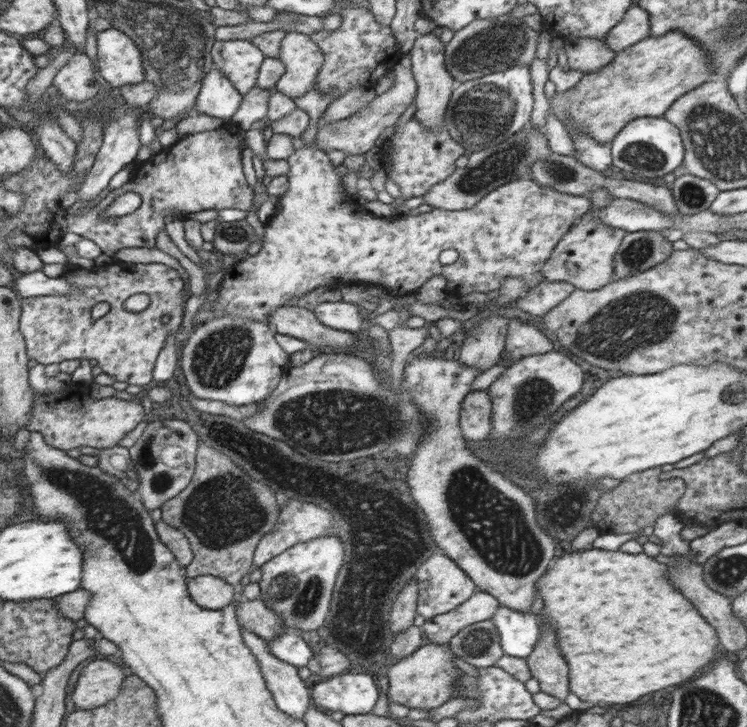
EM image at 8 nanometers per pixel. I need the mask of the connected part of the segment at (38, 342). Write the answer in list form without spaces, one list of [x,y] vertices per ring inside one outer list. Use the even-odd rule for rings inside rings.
[[[112,258],[106,265],[94,266],[91,270],[76,268],[64,274],[70,284],[74,284],[72,293],[56,295],[36,295],[24,298],[23,318],[20,319],[20,328],[27,336],[28,356],[38,363],[50,365],[63,360],[75,358],[97,360],[102,372],[114,377],[117,381],[126,384],[149,387],[153,384],[153,374],[160,350],[166,346],[168,336],[176,334],[182,323],[184,314],[184,284],[180,273],[163,263],[126,263]],[[144,292],[150,297],[149,307],[141,312],[130,312],[124,309],[124,301],[132,294]],[[98,302],[108,302],[110,311],[101,319],[93,320],[90,310]],[[169,314],[169,323],[162,323],[162,316]]]

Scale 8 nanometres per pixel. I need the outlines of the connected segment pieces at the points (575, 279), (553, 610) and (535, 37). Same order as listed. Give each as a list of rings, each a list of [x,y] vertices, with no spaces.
[[[606,187],[594,191],[588,196],[592,202],[590,211],[585,213],[574,227],[570,228],[567,234],[554,247],[550,258],[546,260],[542,268],[542,281],[558,282],[564,281],[574,285],[574,288],[582,290],[596,290],[614,280],[614,255],[626,237],[626,230],[604,225],[596,215],[594,210],[606,208],[614,195],[608,193]]]
[[[588,548],[556,558],[556,564],[538,580],[538,596],[544,602],[540,620],[554,628],[558,648],[562,648],[562,656],[570,666],[569,689],[580,700],[598,705],[634,702],[644,694],[690,680],[718,658],[719,638],[714,627],[686,596],[672,588],[664,572],[667,565],[644,553]]]
[[[512,14],[474,20],[456,32],[454,38],[446,44],[444,53],[446,53],[448,73],[458,84],[494,72],[508,70],[518,64],[529,66],[536,56],[539,38],[539,32],[534,32],[521,19]]]

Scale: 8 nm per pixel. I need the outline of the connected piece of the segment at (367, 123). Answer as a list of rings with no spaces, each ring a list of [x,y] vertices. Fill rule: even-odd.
[[[408,53],[401,54],[401,58],[392,67],[395,73],[395,81],[392,87],[384,94],[374,98],[361,111],[350,115],[348,118],[328,123],[326,127],[320,127],[317,132],[316,144],[322,150],[341,150],[346,155],[365,154],[370,150],[376,140],[382,136],[382,132],[389,126],[394,127],[401,114],[414,104],[417,94],[416,81],[411,71],[411,57]]]

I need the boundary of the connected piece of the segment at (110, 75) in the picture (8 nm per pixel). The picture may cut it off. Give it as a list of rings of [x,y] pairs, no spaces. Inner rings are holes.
[[[104,28],[97,36],[100,74],[116,91],[146,80],[140,50],[126,34],[119,29]]]

